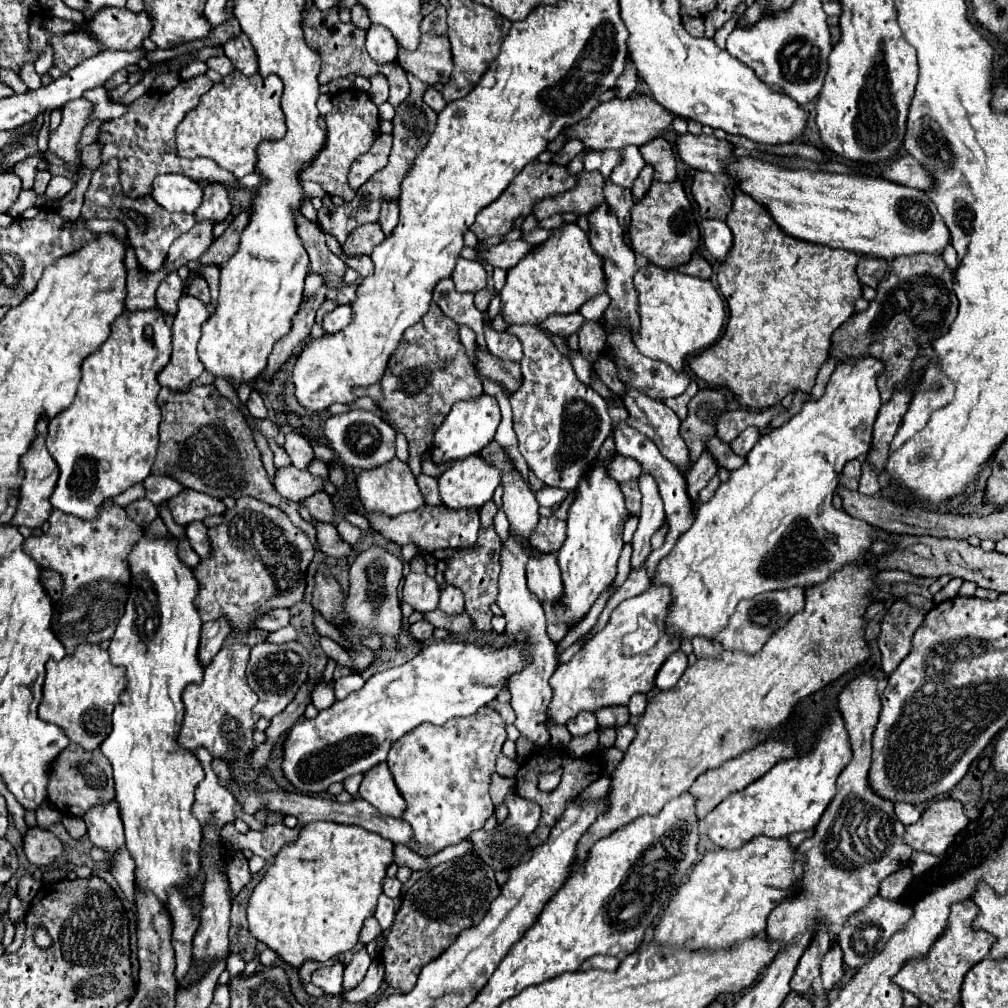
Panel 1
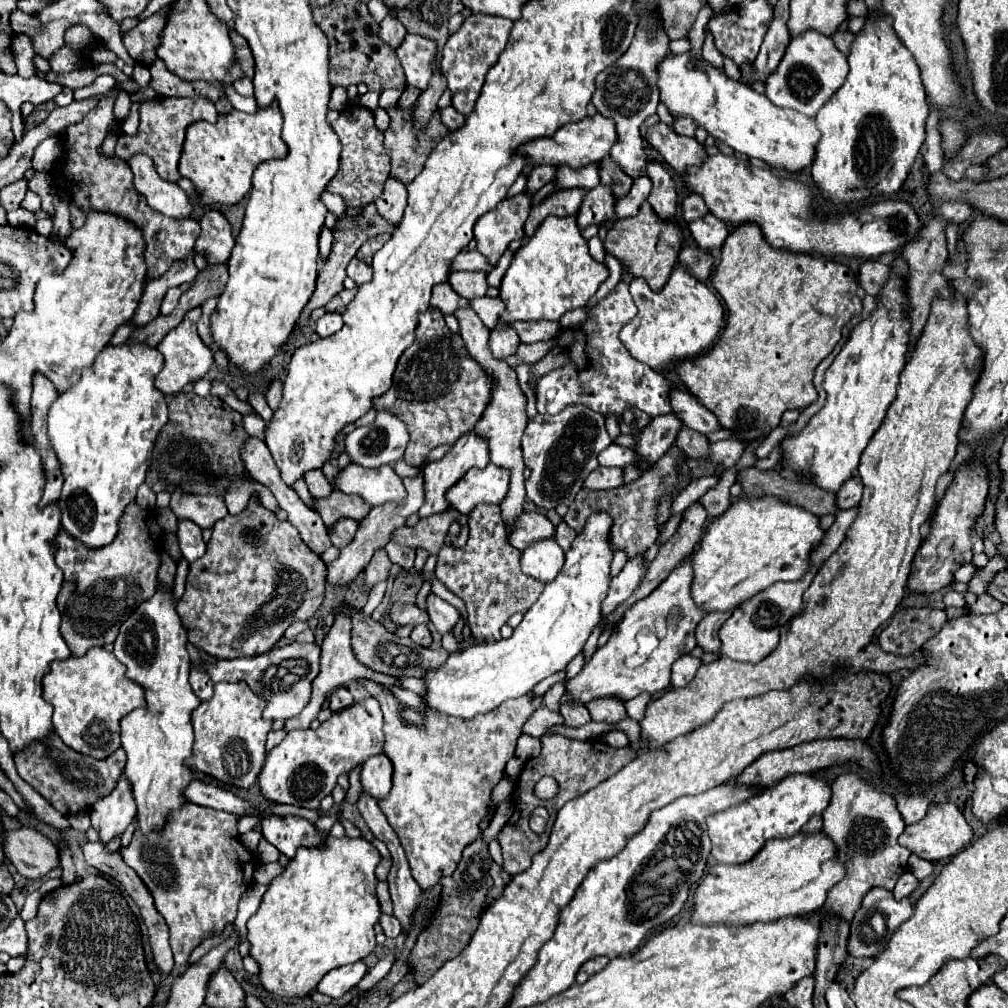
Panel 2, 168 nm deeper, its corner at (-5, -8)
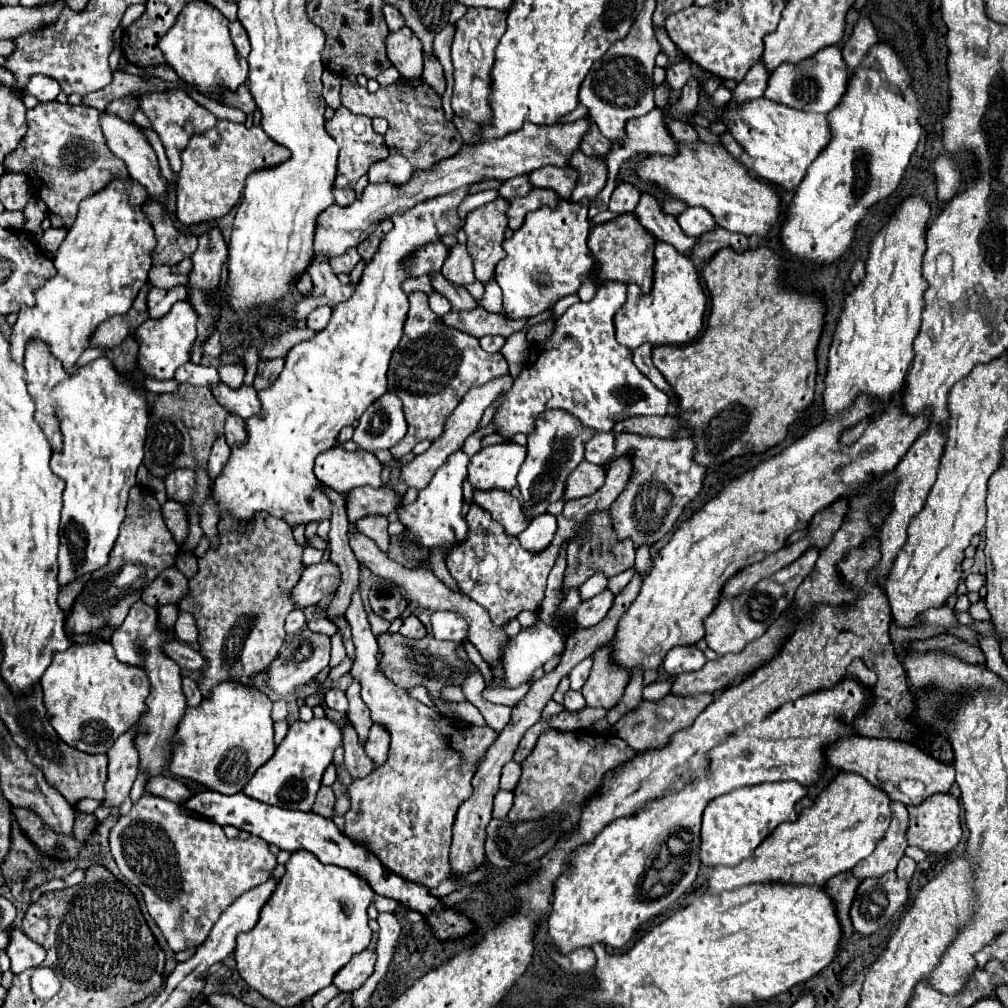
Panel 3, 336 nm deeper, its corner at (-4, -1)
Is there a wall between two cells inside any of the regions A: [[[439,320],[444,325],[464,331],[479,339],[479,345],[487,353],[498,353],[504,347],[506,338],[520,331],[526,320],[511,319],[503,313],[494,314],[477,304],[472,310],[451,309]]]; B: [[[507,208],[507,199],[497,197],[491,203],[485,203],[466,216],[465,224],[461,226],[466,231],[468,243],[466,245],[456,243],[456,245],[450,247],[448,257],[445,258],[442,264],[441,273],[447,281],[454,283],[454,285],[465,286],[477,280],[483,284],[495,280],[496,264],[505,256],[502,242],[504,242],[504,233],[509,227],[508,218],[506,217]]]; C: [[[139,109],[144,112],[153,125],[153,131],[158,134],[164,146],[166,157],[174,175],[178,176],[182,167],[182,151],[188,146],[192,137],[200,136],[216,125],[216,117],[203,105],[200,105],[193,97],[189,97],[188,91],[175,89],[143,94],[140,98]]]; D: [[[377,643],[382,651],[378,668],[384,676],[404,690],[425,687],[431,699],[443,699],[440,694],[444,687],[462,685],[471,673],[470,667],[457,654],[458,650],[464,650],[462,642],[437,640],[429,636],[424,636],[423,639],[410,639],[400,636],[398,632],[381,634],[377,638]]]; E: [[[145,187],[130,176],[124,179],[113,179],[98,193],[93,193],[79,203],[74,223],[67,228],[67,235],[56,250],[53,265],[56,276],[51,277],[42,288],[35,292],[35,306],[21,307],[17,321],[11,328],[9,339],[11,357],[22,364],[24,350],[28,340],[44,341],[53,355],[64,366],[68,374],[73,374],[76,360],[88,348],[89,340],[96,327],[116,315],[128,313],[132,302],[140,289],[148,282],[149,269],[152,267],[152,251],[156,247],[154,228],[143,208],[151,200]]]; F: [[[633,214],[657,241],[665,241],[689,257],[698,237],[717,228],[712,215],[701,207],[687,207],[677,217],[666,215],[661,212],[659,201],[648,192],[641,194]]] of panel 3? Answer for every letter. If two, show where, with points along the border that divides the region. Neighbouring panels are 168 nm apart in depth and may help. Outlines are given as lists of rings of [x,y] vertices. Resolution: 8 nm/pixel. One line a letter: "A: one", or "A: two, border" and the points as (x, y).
A: two, border (505, 338), (501, 335), (484, 335), (479, 340)
B: two, border (466, 245), (467, 253), (472, 262), (473, 274), (477, 279)
C: one
D: one
E: one
F: two, border (676, 217), (676, 223), (685, 233), (697, 237)

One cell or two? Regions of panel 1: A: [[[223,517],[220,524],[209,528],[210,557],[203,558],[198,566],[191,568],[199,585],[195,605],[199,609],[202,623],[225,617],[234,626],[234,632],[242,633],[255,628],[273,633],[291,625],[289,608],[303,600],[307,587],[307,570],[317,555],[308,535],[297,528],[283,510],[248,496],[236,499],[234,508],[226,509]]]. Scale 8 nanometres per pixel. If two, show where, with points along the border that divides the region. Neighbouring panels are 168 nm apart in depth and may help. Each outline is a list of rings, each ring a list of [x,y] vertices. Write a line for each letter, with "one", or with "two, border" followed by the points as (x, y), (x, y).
A: two, border (288, 609), (286, 607), (273, 608), (270, 611), (264, 612), (253, 622), (257, 627)

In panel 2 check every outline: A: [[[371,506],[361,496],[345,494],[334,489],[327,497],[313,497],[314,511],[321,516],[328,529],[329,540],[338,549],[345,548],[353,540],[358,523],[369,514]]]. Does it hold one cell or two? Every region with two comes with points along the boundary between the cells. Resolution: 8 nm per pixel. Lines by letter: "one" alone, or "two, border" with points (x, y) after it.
A: two, border (358, 522), (351, 517), (343, 516), (336, 519), (330, 525)

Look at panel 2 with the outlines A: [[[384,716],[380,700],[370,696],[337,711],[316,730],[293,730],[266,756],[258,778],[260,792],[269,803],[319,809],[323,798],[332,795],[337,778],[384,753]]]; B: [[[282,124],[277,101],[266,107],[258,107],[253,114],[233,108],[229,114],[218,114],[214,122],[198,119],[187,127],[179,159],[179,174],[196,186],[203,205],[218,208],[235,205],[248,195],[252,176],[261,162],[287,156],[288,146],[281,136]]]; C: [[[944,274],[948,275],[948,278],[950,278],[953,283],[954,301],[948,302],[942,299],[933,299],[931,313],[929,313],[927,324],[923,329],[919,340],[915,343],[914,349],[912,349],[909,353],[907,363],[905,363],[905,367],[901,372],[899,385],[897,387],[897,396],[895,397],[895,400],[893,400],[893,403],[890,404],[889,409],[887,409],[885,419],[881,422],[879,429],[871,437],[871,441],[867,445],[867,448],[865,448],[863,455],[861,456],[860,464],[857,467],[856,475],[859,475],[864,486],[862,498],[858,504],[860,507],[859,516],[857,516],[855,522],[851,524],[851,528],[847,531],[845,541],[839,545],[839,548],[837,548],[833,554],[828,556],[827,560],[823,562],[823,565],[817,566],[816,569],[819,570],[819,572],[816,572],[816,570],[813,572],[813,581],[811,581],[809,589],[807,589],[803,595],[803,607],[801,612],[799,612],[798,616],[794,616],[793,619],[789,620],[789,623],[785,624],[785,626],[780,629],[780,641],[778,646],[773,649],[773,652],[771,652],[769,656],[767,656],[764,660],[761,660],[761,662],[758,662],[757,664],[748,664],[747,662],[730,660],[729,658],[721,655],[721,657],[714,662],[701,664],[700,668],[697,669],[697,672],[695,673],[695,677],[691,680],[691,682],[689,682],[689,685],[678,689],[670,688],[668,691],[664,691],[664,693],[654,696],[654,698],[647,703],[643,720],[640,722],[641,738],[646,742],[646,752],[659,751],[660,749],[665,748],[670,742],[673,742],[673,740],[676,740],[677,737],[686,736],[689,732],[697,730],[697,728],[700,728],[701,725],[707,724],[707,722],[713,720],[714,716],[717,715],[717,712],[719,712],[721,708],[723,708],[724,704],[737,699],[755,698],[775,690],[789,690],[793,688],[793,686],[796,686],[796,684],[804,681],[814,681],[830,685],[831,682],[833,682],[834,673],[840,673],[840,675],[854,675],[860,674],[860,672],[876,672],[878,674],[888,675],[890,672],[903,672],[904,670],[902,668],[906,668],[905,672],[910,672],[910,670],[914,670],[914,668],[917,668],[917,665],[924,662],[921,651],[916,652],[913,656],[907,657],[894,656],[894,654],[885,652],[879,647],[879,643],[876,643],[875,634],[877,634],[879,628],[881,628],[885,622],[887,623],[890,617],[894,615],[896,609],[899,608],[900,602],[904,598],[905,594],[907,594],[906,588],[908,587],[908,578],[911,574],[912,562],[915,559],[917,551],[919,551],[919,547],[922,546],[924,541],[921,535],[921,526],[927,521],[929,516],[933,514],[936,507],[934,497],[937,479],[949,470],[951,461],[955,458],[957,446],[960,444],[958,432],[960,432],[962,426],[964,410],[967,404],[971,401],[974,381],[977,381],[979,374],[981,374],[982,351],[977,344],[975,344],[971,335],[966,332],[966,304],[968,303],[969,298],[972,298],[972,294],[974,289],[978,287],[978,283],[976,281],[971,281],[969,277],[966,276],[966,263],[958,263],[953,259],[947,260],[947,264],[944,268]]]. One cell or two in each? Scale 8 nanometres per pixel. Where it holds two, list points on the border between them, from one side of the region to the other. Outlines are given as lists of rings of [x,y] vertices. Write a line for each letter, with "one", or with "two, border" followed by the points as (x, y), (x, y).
A: one
B: one
C: one

